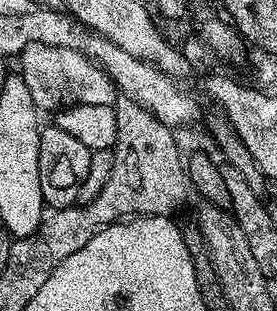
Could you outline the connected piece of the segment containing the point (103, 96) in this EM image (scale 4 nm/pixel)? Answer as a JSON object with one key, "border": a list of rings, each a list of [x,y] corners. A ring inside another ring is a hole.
{"border":[[[32,44],[22,50],[19,63],[19,74],[23,82],[27,82],[27,90],[31,90],[31,102],[42,112],[56,114],[63,108],[76,104],[83,106],[116,105],[119,99],[117,87],[113,79],[105,73],[93,60],[88,60],[81,52],[63,46],[47,46]]]}

